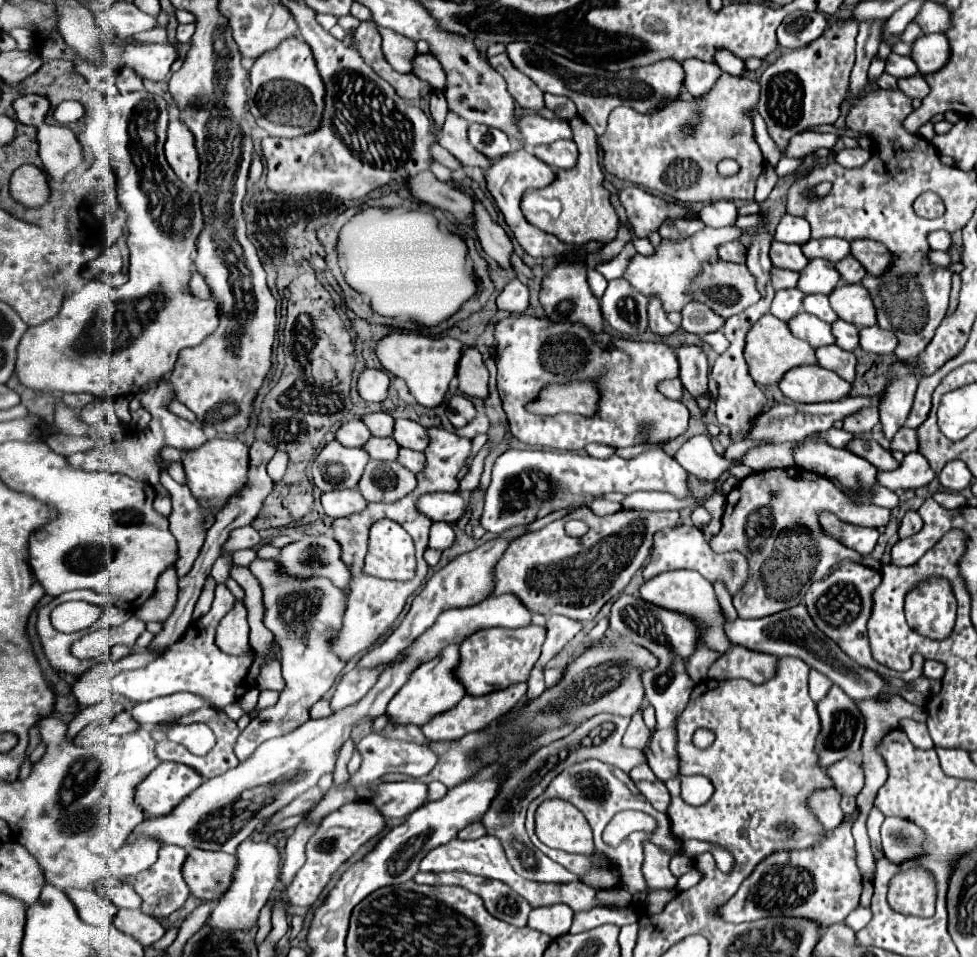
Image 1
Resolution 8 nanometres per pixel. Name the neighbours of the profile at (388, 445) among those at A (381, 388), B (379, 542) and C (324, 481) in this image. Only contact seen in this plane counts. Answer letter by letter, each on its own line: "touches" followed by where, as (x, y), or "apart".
A: apart
B: apart
C: touches (367, 452)

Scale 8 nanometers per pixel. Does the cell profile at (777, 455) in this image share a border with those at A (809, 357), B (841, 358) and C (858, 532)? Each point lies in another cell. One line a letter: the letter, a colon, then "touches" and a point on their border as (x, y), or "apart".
A: apart
B: apart
C: apart

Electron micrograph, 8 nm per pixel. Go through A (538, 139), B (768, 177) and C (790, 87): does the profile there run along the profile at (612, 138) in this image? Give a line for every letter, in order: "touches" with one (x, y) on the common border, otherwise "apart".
A: apart
B: touches (756, 181)
C: touches (759, 93)

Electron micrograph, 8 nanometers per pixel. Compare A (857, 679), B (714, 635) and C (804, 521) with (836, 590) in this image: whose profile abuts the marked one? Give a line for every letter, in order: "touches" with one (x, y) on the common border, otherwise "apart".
A: touches (838, 645)
B: apart
C: touches (828, 574)

